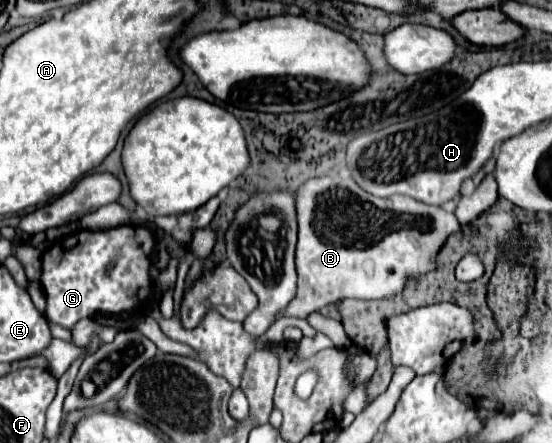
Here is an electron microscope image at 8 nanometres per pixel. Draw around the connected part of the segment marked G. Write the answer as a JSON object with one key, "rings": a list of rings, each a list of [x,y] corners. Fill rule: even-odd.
{"rings":[[[119,226],[119,228],[111,228],[111,230],[99,230],[99,232],[93,232],[93,230],[79,230],[75,234],[69,234],[65,238],[61,238],[61,242],[55,242],[51,244],[45,252],[43,252],[43,274],[41,274],[41,284],[45,288],[45,298],[47,298],[47,306],[45,306],[45,318],[53,324],[59,324],[67,330],[71,330],[79,320],[83,318],[93,318],[97,314],[123,314],[123,312],[133,312],[133,310],[139,310],[141,304],[143,304],[143,298],[147,292],[153,290],[153,280],[151,280],[151,266],[153,266],[153,250],[155,250],[155,236],[151,230],[147,230],[145,226]],[[115,260],[115,266],[109,268],[109,264]]]}

